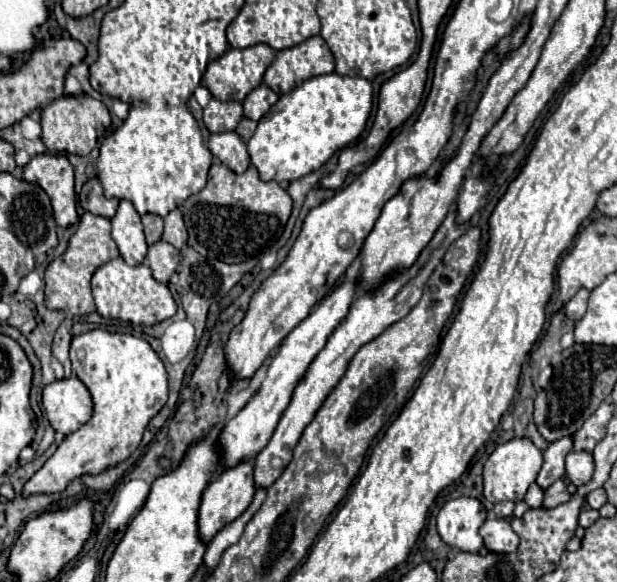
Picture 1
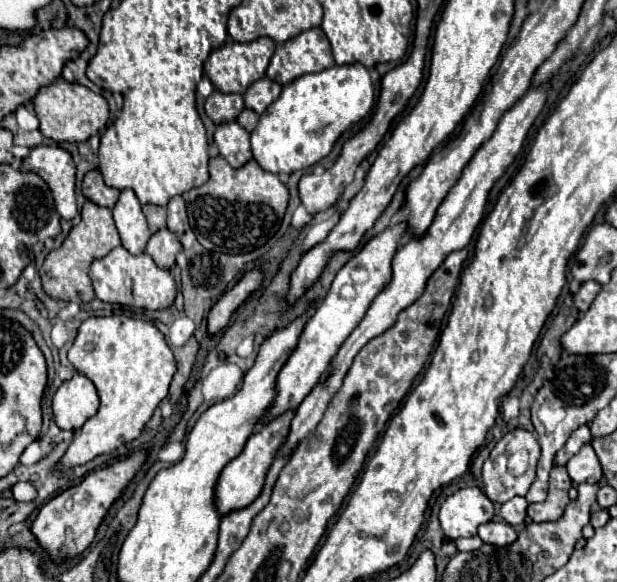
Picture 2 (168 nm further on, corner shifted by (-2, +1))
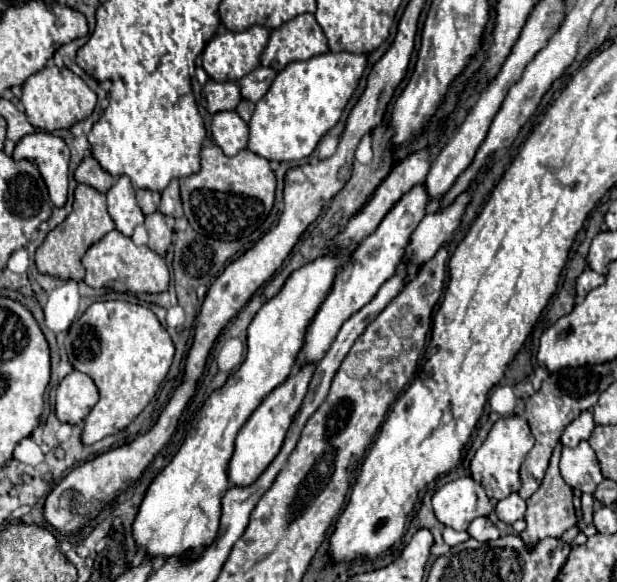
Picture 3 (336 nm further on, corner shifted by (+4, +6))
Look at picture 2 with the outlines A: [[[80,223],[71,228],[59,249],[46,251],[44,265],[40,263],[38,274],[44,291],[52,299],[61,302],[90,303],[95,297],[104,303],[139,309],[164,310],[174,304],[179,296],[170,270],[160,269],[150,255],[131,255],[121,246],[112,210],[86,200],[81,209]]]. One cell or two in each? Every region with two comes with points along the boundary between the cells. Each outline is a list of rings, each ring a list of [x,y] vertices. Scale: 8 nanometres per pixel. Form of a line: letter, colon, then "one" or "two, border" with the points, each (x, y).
A: two, border (120, 246), (112, 248), (89, 266), (89, 279), (95, 296)

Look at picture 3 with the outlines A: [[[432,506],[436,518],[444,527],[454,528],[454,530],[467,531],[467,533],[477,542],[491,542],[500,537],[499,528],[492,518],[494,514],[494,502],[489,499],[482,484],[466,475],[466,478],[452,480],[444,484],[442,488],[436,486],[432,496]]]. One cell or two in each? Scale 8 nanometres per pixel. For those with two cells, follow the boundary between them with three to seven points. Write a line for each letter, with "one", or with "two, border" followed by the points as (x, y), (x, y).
A: two, border (491, 516), (481, 515), (475, 518), (469, 524), (467, 530)

